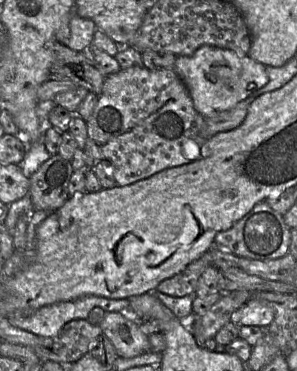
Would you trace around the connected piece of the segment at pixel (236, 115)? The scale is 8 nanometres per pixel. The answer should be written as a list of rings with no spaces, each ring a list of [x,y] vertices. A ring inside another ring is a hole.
[[[252,94],[228,111],[216,112],[204,117],[201,128],[201,137],[209,139],[215,134],[239,127],[245,120],[253,98],[254,96]]]

